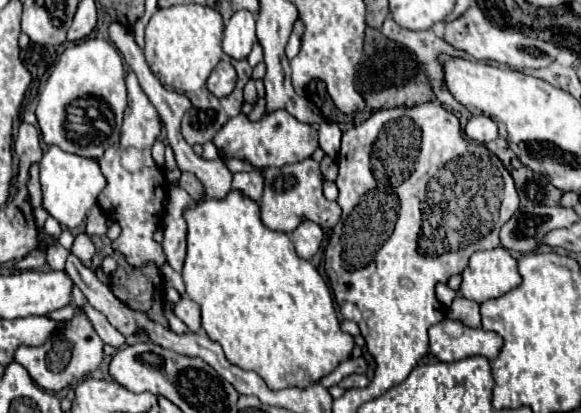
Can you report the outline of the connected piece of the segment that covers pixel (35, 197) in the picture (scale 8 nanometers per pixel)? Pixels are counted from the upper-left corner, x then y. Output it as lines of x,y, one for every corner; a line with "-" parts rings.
37,165
31,167
31,179
29,179
27,187
29,187
31,205
33,207
39,207
41,205
41,183
39,183
39,167

